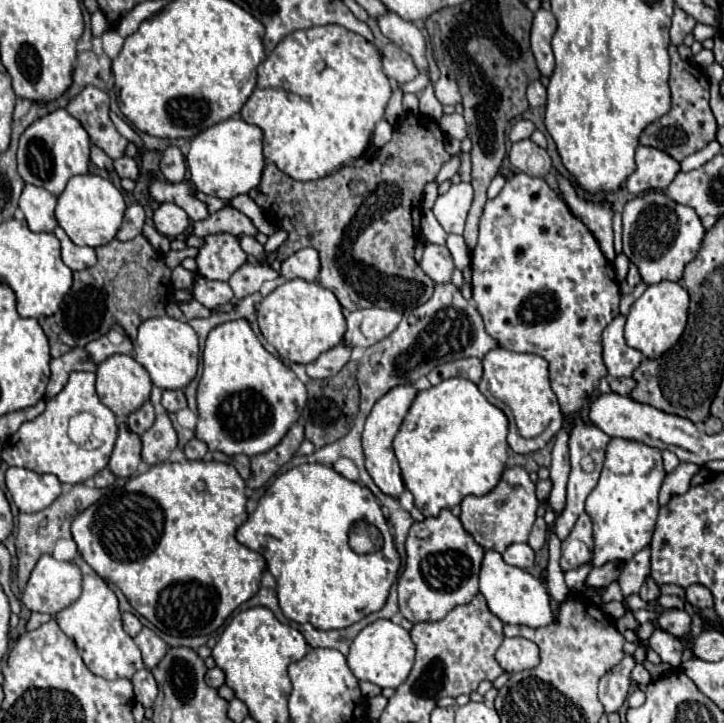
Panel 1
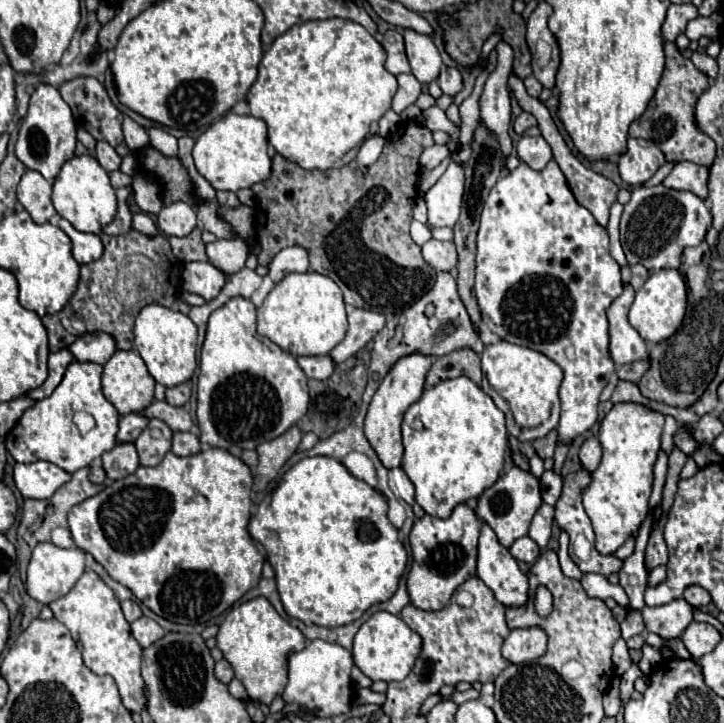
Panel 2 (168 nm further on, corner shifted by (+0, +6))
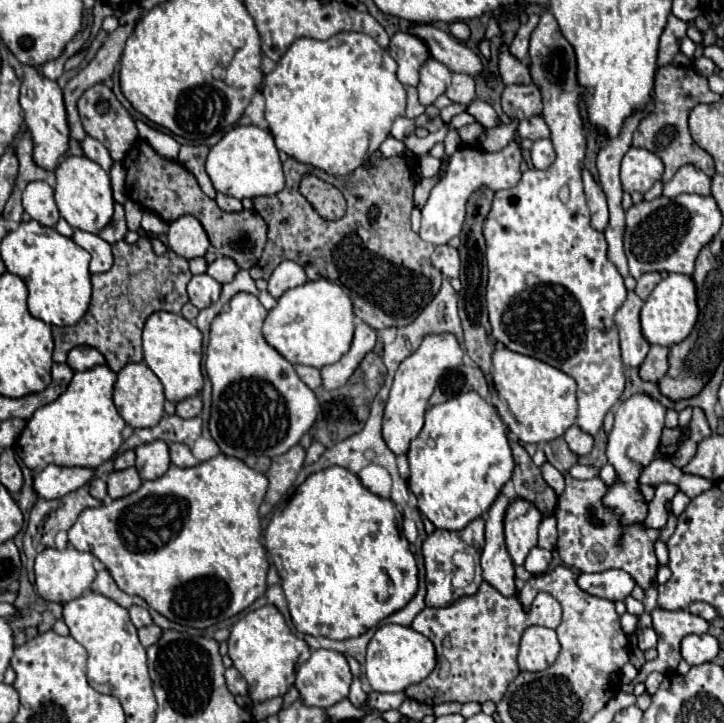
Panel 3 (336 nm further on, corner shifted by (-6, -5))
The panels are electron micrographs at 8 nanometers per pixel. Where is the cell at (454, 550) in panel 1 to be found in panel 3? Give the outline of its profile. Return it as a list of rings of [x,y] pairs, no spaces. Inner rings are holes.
[[[474,518],[466,528],[458,530],[458,532],[450,532],[450,530],[434,530],[422,544],[422,556],[424,556],[424,566],[426,566],[426,606],[430,608],[446,608],[448,604],[456,602],[462,596],[470,596],[478,590],[478,586],[482,584],[482,570],[480,570],[480,552],[484,548],[484,520],[482,518]],[[454,552],[466,552],[470,556],[474,556],[476,560],[476,574],[474,580],[466,586],[466,588],[454,588],[452,584],[452,576],[456,572],[456,566],[452,562]]]

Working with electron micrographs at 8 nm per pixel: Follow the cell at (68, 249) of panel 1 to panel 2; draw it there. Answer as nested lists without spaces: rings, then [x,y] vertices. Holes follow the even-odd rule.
[[[60,219],[60,229],[72,239],[72,245],[74,245],[72,247],[72,255],[80,265],[92,263],[102,255],[104,247],[102,247],[102,241],[100,241],[98,235],[76,231],[66,219]]]

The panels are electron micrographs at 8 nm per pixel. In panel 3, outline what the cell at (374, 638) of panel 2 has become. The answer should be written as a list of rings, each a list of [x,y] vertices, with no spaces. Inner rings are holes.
[[[384,624],[376,630],[368,644],[366,652],[366,680],[376,692],[402,692],[412,684],[422,682],[436,666],[434,646],[432,642],[422,636],[420,632],[414,632],[410,626],[398,626],[398,624]]]

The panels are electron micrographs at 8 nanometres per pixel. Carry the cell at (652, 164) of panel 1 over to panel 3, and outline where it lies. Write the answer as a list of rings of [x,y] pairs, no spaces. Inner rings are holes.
[[[630,148],[622,160],[622,170],[620,170],[620,180],[626,192],[640,192],[644,194],[662,178],[664,164],[662,160],[644,150],[644,148]]]

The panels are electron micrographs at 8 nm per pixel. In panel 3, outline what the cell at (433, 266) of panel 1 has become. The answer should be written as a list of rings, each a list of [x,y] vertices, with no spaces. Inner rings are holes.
[[[436,246],[434,254],[432,254],[432,264],[448,278],[458,278],[458,270],[460,270],[460,256],[456,248],[450,246]]]

